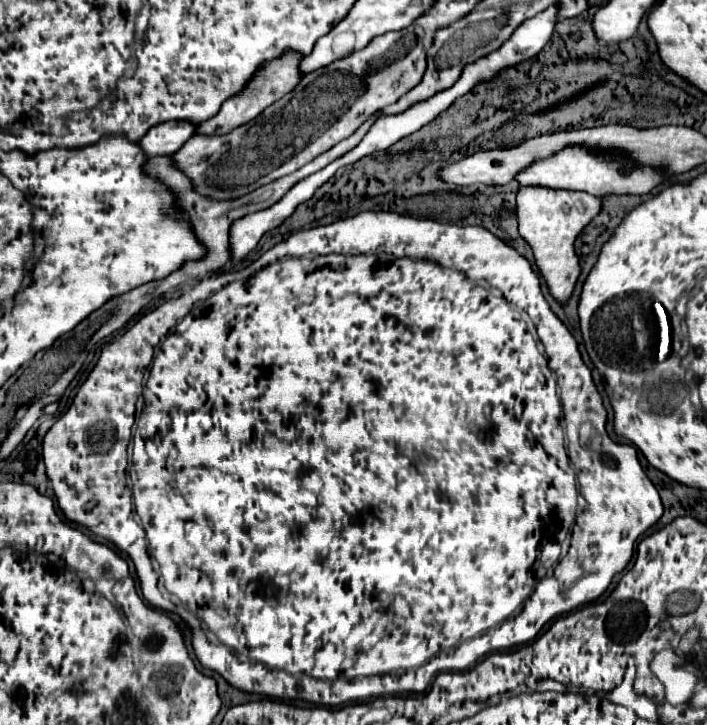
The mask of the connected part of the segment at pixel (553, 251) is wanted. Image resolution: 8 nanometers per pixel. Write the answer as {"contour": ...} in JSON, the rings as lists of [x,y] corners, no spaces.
{"contour":[[[521,187],[517,193],[519,235],[531,245],[535,263],[557,301],[567,301],[579,277],[579,259],[573,251],[575,237],[599,213],[601,201],[583,191],[563,191],[547,187]]]}

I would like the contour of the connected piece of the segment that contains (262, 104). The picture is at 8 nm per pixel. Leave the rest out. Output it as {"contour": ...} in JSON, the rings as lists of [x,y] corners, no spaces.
{"contour":[[[283,51],[279,57],[271,59],[271,61],[265,61],[257,73],[251,77],[251,81],[245,85],[245,89],[241,89],[235,97],[229,97],[219,113],[211,119],[207,119],[205,123],[199,125],[197,133],[229,133],[231,129],[255,119],[263,109],[267,109],[269,105],[273,105],[275,101],[279,101],[283,95],[287,95],[291,89],[295,89],[295,85],[301,81],[301,71],[299,71],[299,63],[303,61],[303,55],[297,53],[297,51]]]}

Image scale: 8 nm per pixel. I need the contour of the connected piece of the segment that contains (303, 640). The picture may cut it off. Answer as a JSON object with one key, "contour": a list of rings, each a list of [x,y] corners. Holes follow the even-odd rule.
{"contour":[[[365,211],[365,213],[357,213],[357,215],[353,215],[353,217],[345,217],[345,218],[341,218],[341,219],[339,219],[339,220],[337,220],[337,221],[335,221],[335,222],[333,222],[333,223],[331,223],[331,225],[323,225],[323,226],[317,226],[317,227],[314,227],[314,228],[310,228],[310,229],[304,229],[304,230],[300,230],[300,231],[298,231],[298,232],[295,232],[295,233],[293,233],[293,234],[291,234],[291,235],[290,235],[290,236],[289,236],[289,237],[288,237],[288,238],[287,238],[287,240],[286,240],[286,241],[285,241],[285,240],[282,240],[282,241],[281,241],[281,242],[279,242],[279,243],[277,243],[277,244],[276,244],[276,245],[275,245],[275,246],[273,246],[273,249],[269,249],[269,251],[267,251],[267,252],[265,252],[265,253],[264,253],[264,254],[263,254],[263,255],[261,255],[261,257],[259,257],[259,259],[257,259],[257,261],[255,261],[255,263],[253,263],[253,265],[251,265],[251,267],[249,267],[249,269],[245,269],[245,271],[243,271],[243,273],[241,273],[241,277],[237,277],[237,279],[235,279],[235,281],[231,281],[231,283],[227,283],[227,285],[225,285],[225,287],[221,287],[221,289],[219,289],[219,291],[215,291],[215,293],[211,293],[211,295],[209,295],[209,297],[205,297],[205,299],[203,299],[203,297],[201,297],[201,299],[197,299],[197,301],[193,301],[193,303],[191,303],[191,291],[187,291],[187,293],[183,293],[183,295],[181,295],[181,297],[177,297],[177,299],[169,299],[169,301],[167,301],[167,303],[163,303],[163,305],[159,305],[159,307],[157,307],[157,309],[155,309],[155,311],[151,311],[151,313],[147,313],[147,315],[143,315],[143,317],[141,317],[141,319],[139,319],[139,321],[137,321],[137,323],[135,323],[135,325],[133,325],[133,327],[131,327],[131,329],[127,329],[127,331],[125,331],[125,333],[123,333],[123,335],[121,335],[121,337],[119,337],[119,339],[115,339],[115,341],[111,341],[111,343],[107,343],[107,345],[105,345],[105,347],[103,347],[103,349],[101,349],[101,357],[99,357],[99,361],[97,361],[97,365],[95,365],[95,367],[93,367],[93,371],[91,371],[91,373],[89,373],[89,377],[87,377],[87,381],[85,381],[85,383],[83,383],[83,385],[81,385],[81,387],[79,387],[79,391],[77,391],[77,395],[75,395],[75,399],[73,399],[73,403],[71,403],[71,407],[69,407],[69,409],[67,409],[67,413],[65,413],[65,415],[63,415],[63,417],[61,417],[61,419],[59,419],[59,421],[57,421],[57,423],[55,423],[55,425],[53,425],[53,427],[51,427],[51,429],[49,429],[49,431],[47,431],[47,435],[45,435],[45,439],[43,439],[43,461],[45,461],[45,471],[47,471],[47,477],[48,477],[48,478],[49,478],[49,479],[51,479],[51,483],[53,483],[53,491],[55,491],[55,495],[57,495],[57,501],[59,501],[59,507],[61,507],[61,511],[63,511],[63,515],[65,515],[65,517],[67,517],[67,519],[69,519],[69,521],[75,521],[75,523],[79,523],[79,525],[85,525],[85,527],[87,527],[87,529],[91,529],[91,531],[93,531],[93,533],[95,533],[95,535],[99,535],[99,537],[103,537],[103,539],[107,539],[107,541],[113,541],[113,543],[115,543],[115,545],[117,545],[117,547],[119,547],[119,549],[121,549],[121,551],[125,551],[125,553],[127,553],[127,555],[129,555],[129,558],[130,558],[130,559],[132,559],[132,561],[133,561],[133,563],[134,563],[134,565],[135,565],[135,569],[136,569],[136,573],[137,573],[137,575],[138,575],[138,577],[139,577],[139,579],[141,579],[141,591],[143,591],[143,597],[145,597],[145,599],[149,599],[149,603],[150,603],[150,604],[151,604],[151,605],[153,605],[153,606],[152,606],[152,607],[155,607],[155,608],[161,608],[161,609],[159,609],[159,610],[163,610],[163,611],[171,611],[171,613],[172,613],[172,614],[177,614],[177,615],[178,615],[178,616],[179,616],[179,617],[180,617],[180,618],[181,618],[181,619],[182,619],[182,621],[183,621],[183,622],[184,622],[184,623],[185,623],[185,624],[186,624],[186,625],[187,625],[187,626],[188,626],[188,627],[191,627],[191,629],[193,629],[193,651],[194,651],[194,650],[195,650],[195,655],[197,655],[197,659],[199,659],[199,661],[201,661],[201,665],[203,665],[203,667],[205,667],[205,669],[211,669],[211,671],[217,671],[217,673],[219,673],[219,675],[221,675],[221,677],[225,677],[225,679],[227,679],[227,683],[229,683],[229,685],[233,685],[233,687],[235,687],[235,689],[241,689],[241,691],[247,691],[247,693],[257,693],[257,695],[265,695],[265,697],[275,697],[275,699],[303,699],[303,701],[309,701],[309,703],[316,703],[316,704],[317,704],[317,705],[323,705],[323,706],[324,706],[324,707],[336,707],[336,706],[339,706],[339,705],[340,705],[340,704],[341,704],[341,705],[343,705],[343,704],[346,704],[346,703],[348,703],[348,702],[349,702],[349,701],[350,701],[350,702],[355,702],[355,701],[362,701],[362,700],[363,700],[363,701],[366,701],[366,700],[369,700],[369,699],[371,699],[371,697],[379,697],[379,695],[385,695],[385,693],[409,693],[409,691],[415,691],[415,693],[421,693],[421,691],[425,691],[425,689],[427,689],[427,687],[429,687],[429,683],[431,683],[431,675],[437,675],[437,673],[441,673],[441,671],[463,671],[463,669],[469,669],[469,667],[473,667],[473,665],[475,665],[475,663],[477,663],[477,661],[479,661],[479,659],[481,659],[481,657],[485,657],[485,655],[487,655],[487,653],[493,653],[493,651],[501,651],[501,649],[509,649],[509,647],[515,647],[515,645],[523,645],[523,643],[529,643],[529,642],[531,642],[531,641],[533,641],[533,639],[535,639],[535,635],[537,635],[537,633],[539,633],[539,631],[541,631],[541,627],[544,627],[544,626],[545,626],[545,625],[546,625],[546,624],[547,624],[547,622],[548,622],[548,623],[549,623],[549,622],[550,622],[550,621],[551,621],[551,619],[555,619],[555,617],[557,617],[557,615],[561,615],[561,613],[569,613],[569,611],[575,611],[575,609],[579,609],[579,607],[581,607],[581,605],[587,605],[587,603],[593,603],[593,601],[595,601],[595,599],[599,599],[599,597],[601,597],[601,595],[603,595],[603,593],[605,593],[605,589],[607,589],[607,587],[609,587],[609,583],[611,583],[611,579],[613,579],[613,577],[615,577],[615,575],[617,575],[617,573],[621,573],[621,571],[623,571],[623,569],[625,569],[625,567],[627,567],[627,563],[629,563],[629,559],[631,559],[631,555],[633,555],[633,549],[634,549],[634,547],[635,547],[635,545],[634,545],[634,544],[633,544],[633,543],[635,543],[635,542],[636,542],[636,540],[637,540],[637,539],[638,539],[638,537],[639,537],[639,535],[643,535],[643,533],[645,533],[645,531],[647,531],[647,529],[649,529],[649,527],[651,527],[651,525],[655,525],[655,523],[657,523],[657,521],[659,521],[659,517],[661,517],[661,515],[663,515],[663,505],[661,505],[661,499],[659,499],[659,493],[657,493],[657,489],[655,489],[655,487],[653,487],[653,483],[651,483],[651,481],[649,481],[649,479],[647,479],[647,475],[645,475],[645,471],[643,471],[643,469],[641,469],[641,465],[639,465],[639,461],[637,461],[637,449],[635,449],[635,447],[633,447],[633,445],[623,445],[623,443],[617,443],[617,441],[613,441],[613,439],[611,439],[611,437],[607,437],[607,431],[605,431],[605,419],[607,419],[607,411],[605,411],[605,407],[603,407],[603,401],[601,401],[601,395],[599,395],[599,393],[597,393],[597,389],[595,389],[595,385],[593,385],[593,377],[591,377],[591,371],[589,371],[589,367],[587,367],[587,365],[585,365],[585,363],[583,363],[583,359],[581,359],[581,355],[579,355],[579,349],[577,349],[577,341],[575,341],[575,339],[573,339],[573,335],[571,335],[571,333],[569,333],[569,329],[567,329],[567,327],[565,327],[565,325],[563,325],[563,321],[561,321],[561,319],[559,319],[559,317],[557,317],[557,315],[555,315],[555,313],[553,313],[553,311],[551,311],[551,307],[549,307],[549,303],[547,303],[547,301],[545,301],[545,297],[543,297],[543,293],[541,293],[541,281],[539,281],[539,275],[537,275],[537,273],[535,273],[535,271],[533,271],[533,267],[531,267],[531,263],[529,263],[529,261],[527,261],[527,259],[525,259],[525,257],[523,257],[523,255],[521,255],[521,253],[517,253],[517,251],[515,251],[515,249],[513,249],[513,247],[509,247],[509,245],[507,245],[507,243],[503,243],[503,241],[501,241],[501,239],[499,239],[499,237],[495,237],[495,235],[493,235],[493,233],[491,233],[491,231],[487,231],[487,229],[485,229],[485,227],[457,227],[457,225],[445,225],[445,223],[437,223],[437,221],[433,221],[433,219],[417,219],[417,217],[409,217],[409,215],[399,215],[399,213],[393,213],[393,211]],[[515,309],[519,309],[519,311],[525,311],[525,313],[527,313],[527,315],[529,315],[529,317],[531,317],[531,321],[533,321],[533,323],[535,323],[535,327],[537,327],[537,331],[536,331],[536,336],[535,336],[535,337],[533,337],[533,335],[531,335],[531,333],[529,333],[529,331],[527,331],[527,327],[525,327],[525,321],[523,321],[523,319],[521,319],[521,315],[519,315],[519,311],[515,311]],[[149,363],[151,363],[151,365],[153,365],[153,367],[151,367],[151,369],[149,369],[149,379],[147,379],[147,385],[145,385],[145,387],[143,387],[143,373],[145,373],[145,369],[147,369],[147,367],[149,367]],[[141,391],[142,391],[142,396],[143,396],[143,397],[145,397],[145,409],[143,409],[143,411],[141,411],[141,412],[140,412],[140,413],[139,413],[139,417],[137,417],[137,421],[136,421],[136,429],[135,429],[135,431],[134,431],[134,433],[133,433],[133,439],[132,439],[132,444],[133,444],[133,447],[132,447],[132,457],[131,457],[131,467],[129,467],[129,465],[127,465],[127,447],[129,447],[129,439],[131,439],[131,425],[133,425],[133,417],[135,417],[135,415],[136,415],[136,402],[137,402],[137,397],[139,397],[139,396],[140,396],[140,395],[141,395]],[[583,425],[591,425],[591,427],[593,427],[593,429],[595,429],[595,433],[597,433],[597,445],[591,445],[591,441],[587,441],[587,439],[581,439],[581,429],[583,429]],[[127,467],[129,467],[129,469],[131,469],[131,471],[129,471],[129,475],[131,475],[131,491],[129,491],[129,489],[127,489],[127,483],[125,483],[125,469],[127,469]],[[574,469],[577,469],[577,477],[579,477],[579,489],[581,489],[581,495],[583,495],[583,499],[585,499],[585,501],[587,501],[587,505],[585,505],[585,509],[583,509],[583,511],[581,511],[581,515],[579,515],[579,517],[577,517],[577,519],[575,519],[575,509],[577,509],[577,497],[579,497],[579,493],[577,493],[577,479],[575,479],[575,473],[573,473],[573,470],[574,470]],[[131,495],[133,495],[133,505],[135,505],[135,511],[137,511],[137,513],[139,513],[139,523],[137,523],[137,521],[135,521],[135,513],[133,513],[133,505],[131,505]],[[569,529],[571,529],[571,545],[569,545],[569,549],[567,549],[567,553],[565,553],[565,557],[563,557],[563,559],[561,559],[561,561],[559,561],[559,565],[557,565],[557,567],[555,567],[555,569],[551,569],[551,565],[553,565],[553,563],[555,563],[555,561],[557,561],[557,557],[559,557],[559,551],[561,551],[561,543],[563,543],[563,541],[565,541],[565,537],[567,537],[567,533],[569,533]],[[162,587],[163,587],[163,588],[164,588],[164,587],[165,587],[165,589],[167,589],[167,591],[169,591],[169,593],[171,593],[171,594],[163,594],[163,593],[162,593],[162,592],[161,592],[161,589],[162,589]],[[277,669],[281,669],[281,671],[285,671],[285,673],[289,673],[289,675],[293,675],[293,677],[277,677]]]}

